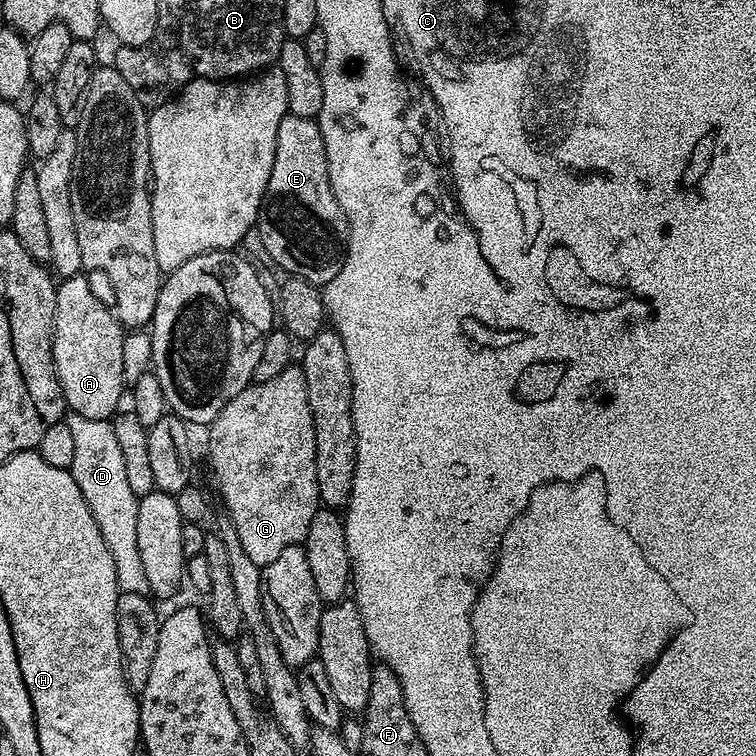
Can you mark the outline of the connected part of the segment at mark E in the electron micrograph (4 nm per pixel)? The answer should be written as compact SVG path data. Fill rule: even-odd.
M291 114L278 122L278 138L274 150L274 166L270 170L270 182L264 191L264 203L260 206L258 232L268 256L288 276L301 276L311 284L323 286L342 270L344 254L348 251L348 219L334 198L334 190L328 177L328 159L322 130L316 120L298 118Z

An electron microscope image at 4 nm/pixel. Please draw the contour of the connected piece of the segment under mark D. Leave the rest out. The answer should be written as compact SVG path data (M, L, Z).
M69 411L62 423L70 426L70 434L74 434L74 462L70 471L74 482L78 482L78 490L82 490L82 498L86 498L86 506L90 506L90 514L94 514L94 522L98 522L98 531L102 534L102 542L106 542L106 550L110 550L110 558L114 558L116 587L120 592L148 596L146 570L142 570L142 558L138 555L138 497L130 490L126 461L122 458L112 421L82 418L82 414Z

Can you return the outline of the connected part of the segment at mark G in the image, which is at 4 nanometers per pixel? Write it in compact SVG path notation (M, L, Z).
M289 366L278 374L278 378L270 378L270 382L251 383L247 388L243 388L222 411L214 417L208 432L208 460L212 463L212 472L216 475L216 484L220 487L220 496L224 499L223 511L234 522L234 530L238 530L238 538L242 541L242 550L250 558L250 562L258 565L269 564L286 550L286 546L295 544L303 545L306 534L310 530L310 522L314 519L314 514L322 506L320 495L318 494L318 474L316 473L316 435L314 434L314 418L310 414L310 398L306 394L306 378L303 367Z

